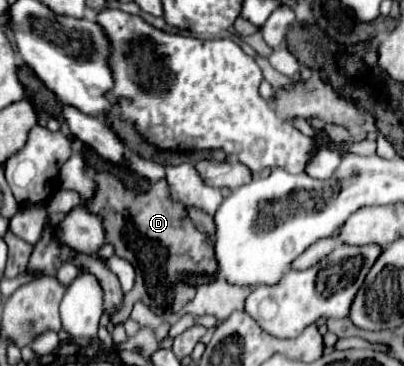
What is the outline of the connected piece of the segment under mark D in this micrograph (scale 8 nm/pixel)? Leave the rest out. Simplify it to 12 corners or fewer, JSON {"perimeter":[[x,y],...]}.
{"perimeter":[[97,173],[89,211],[137,273],[113,323],[139,299],[179,313],[217,271],[166,179],[145,193]]}

